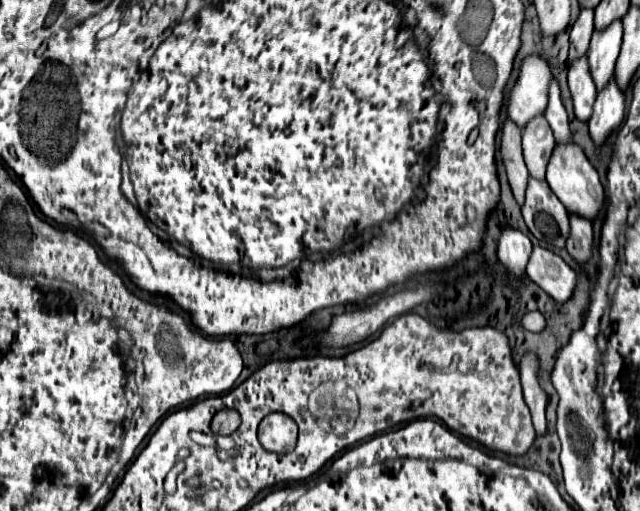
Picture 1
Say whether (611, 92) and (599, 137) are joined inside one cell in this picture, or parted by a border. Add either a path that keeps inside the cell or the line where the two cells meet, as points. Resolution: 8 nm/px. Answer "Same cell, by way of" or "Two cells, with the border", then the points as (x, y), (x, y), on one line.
Same cell, by way of (606, 114)

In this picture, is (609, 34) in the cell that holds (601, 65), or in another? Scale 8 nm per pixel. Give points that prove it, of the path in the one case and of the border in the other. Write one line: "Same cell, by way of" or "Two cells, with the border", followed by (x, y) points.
Same cell, by way of (607, 58)

